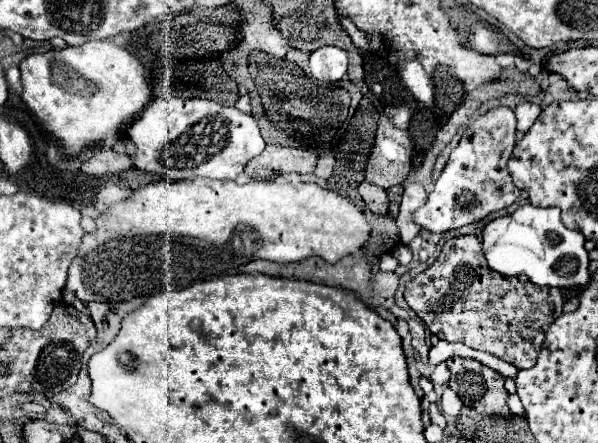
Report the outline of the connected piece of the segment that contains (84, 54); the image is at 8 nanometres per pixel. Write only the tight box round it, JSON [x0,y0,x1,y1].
[20,40,152,156]

